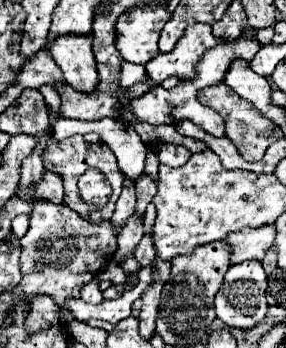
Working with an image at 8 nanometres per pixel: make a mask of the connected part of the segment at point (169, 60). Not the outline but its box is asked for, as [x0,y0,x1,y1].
[130,23,226,97]

